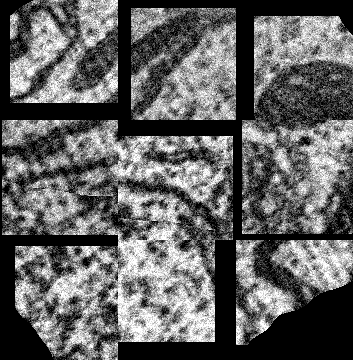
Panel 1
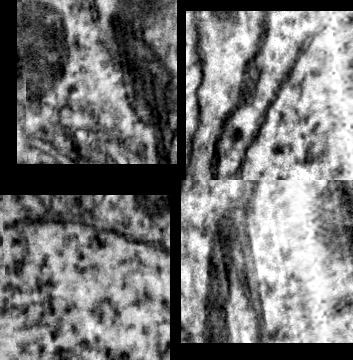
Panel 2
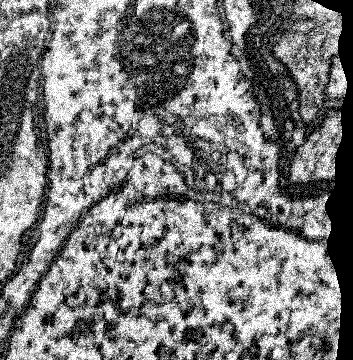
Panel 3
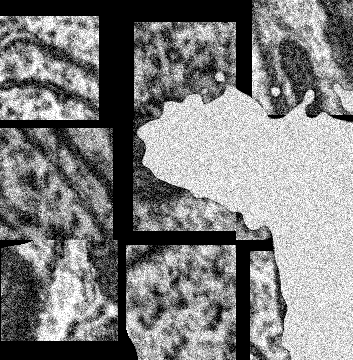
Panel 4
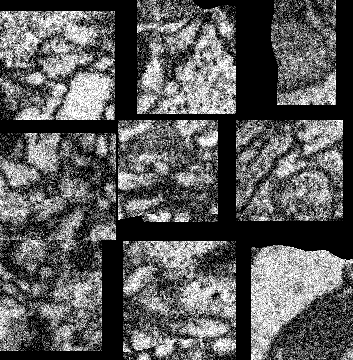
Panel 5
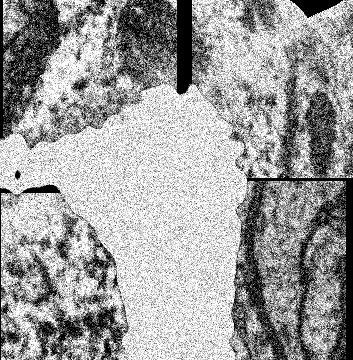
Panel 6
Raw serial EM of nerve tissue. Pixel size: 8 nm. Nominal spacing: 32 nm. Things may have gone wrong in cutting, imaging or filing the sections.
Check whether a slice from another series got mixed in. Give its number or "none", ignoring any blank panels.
5

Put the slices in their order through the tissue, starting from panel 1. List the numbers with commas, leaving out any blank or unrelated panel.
1, 2, 3, 4, 6

